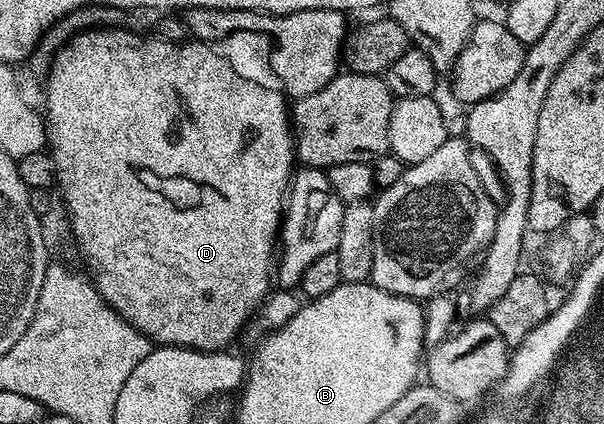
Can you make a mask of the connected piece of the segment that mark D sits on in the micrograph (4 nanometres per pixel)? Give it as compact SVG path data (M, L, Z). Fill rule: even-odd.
M89 30L81 31L65 42L52 57L52 64L46 80L48 96L42 101L42 107L48 112L48 123L50 124L50 135L48 137L48 148L56 151L56 168L58 168L58 179L64 183L64 195L70 200L72 215L67 222L72 227L75 246L78 248L78 255L88 262L87 270L90 278L95 283L98 293L118 314L134 329L142 330L143 327L226 327L226 325L239 325L243 328L245 323L256 313L257 308L270 292L270 285L274 279L274 252L278 247L278 236L288 188L294 174L294 140L290 130L290 107L285 96L270 95L256 92L256 87L247 87L240 84L240 79L235 79L233 67L216 53L208 44L201 41L192 41L187 47L164 47L164 43L151 41L144 35L127 35L124 31ZM83 243L164 243L164 247L80 247Z

